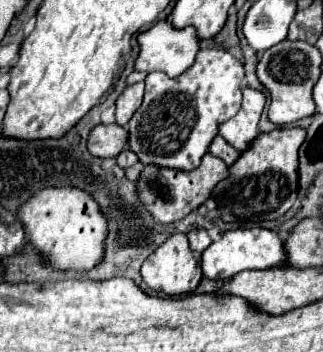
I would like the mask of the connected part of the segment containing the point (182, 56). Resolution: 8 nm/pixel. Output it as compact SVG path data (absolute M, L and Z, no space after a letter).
M167 20L157 22L147 32L137 36L139 56L135 70L139 72L165 72L167 76L179 76L193 64L199 52L199 40L193 28L175 30Z

